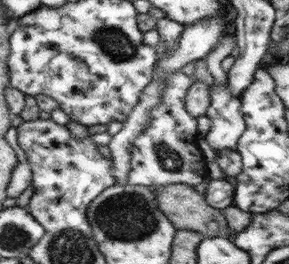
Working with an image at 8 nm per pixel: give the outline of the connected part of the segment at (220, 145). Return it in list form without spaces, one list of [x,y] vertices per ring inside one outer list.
[[[227,82],[220,86],[214,84],[210,90],[211,103],[205,115],[210,118],[211,127],[204,139],[217,152],[237,150],[237,142],[246,128],[241,100],[227,89]]]

